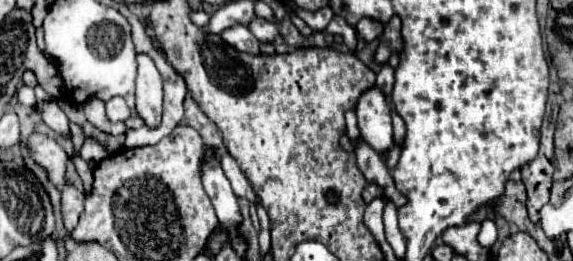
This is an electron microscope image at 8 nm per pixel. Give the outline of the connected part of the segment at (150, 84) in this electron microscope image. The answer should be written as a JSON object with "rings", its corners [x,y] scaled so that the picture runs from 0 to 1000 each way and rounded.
{"rings":[[[239,203],[239,425],[253,479],[281,471],[281,287],[267,241],[267,226],[253,203]]]}

